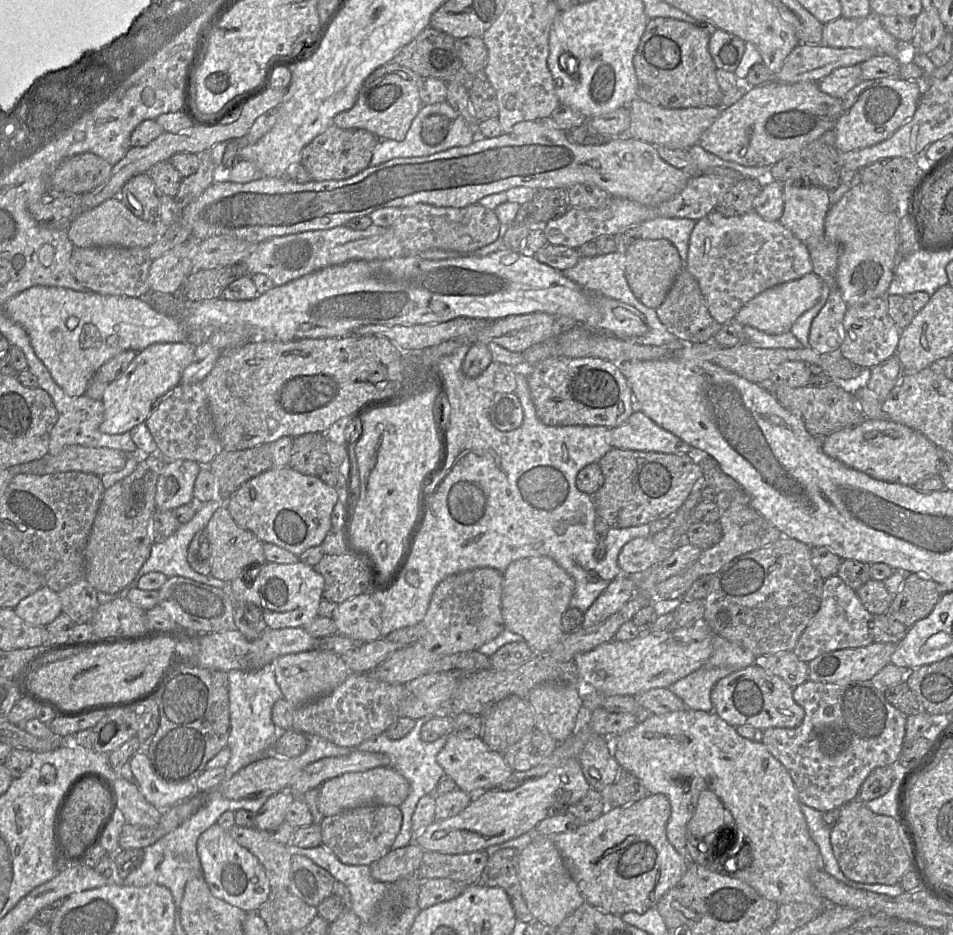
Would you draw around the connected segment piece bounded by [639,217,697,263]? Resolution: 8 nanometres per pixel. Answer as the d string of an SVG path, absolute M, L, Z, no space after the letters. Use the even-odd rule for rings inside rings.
M658 217L639 224L641 239L666 239L677 249L685 263L691 232L697 220Z

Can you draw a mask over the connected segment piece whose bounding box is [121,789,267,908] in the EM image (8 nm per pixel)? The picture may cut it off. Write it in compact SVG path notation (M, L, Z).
M217 789L212 790L206 795L206 803L189 819L154 844L143 849L144 858L142 863L121 883L129 886L145 886L149 884L165 886L171 891L176 908L178 908L183 899L187 880L195 871L201 871L201 862L197 853L199 836L214 825L224 812L246 810L256 813L263 806L266 799L267 797L231 800L225 798Z

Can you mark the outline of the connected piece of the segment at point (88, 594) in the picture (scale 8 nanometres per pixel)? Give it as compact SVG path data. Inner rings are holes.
M85 578L67 586L58 592L62 612L74 623L89 623L100 605L97 592Z

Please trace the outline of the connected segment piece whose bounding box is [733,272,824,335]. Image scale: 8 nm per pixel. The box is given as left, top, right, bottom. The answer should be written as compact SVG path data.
M811 272L799 279L768 288L746 303L733 321L767 334L779 335L789 332L795 321L818 302L823 293L823 285L823 281Z

